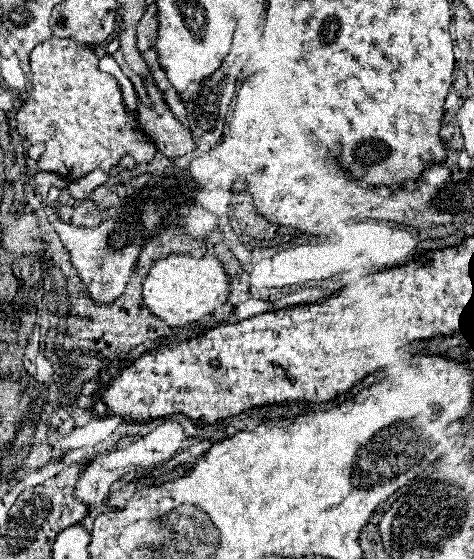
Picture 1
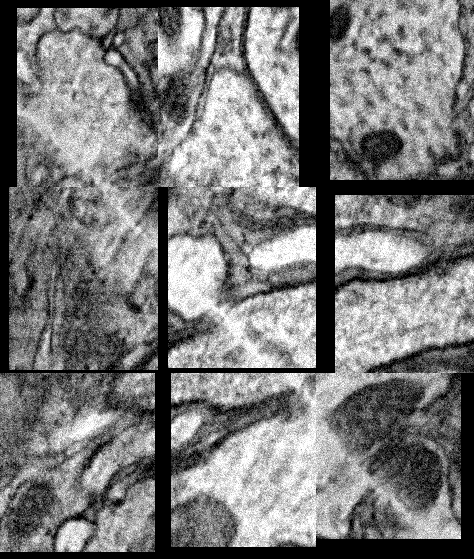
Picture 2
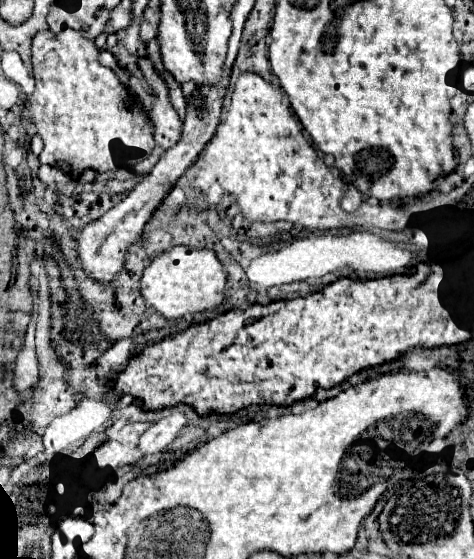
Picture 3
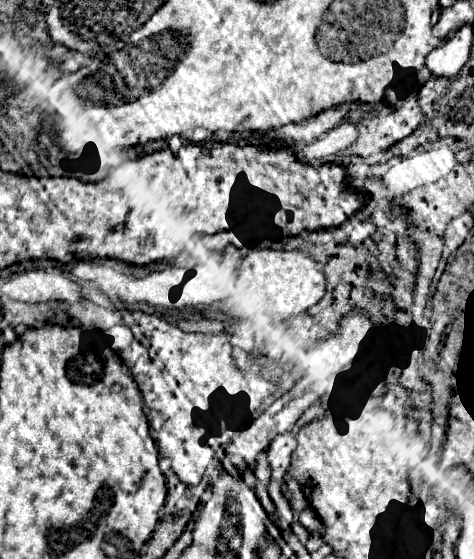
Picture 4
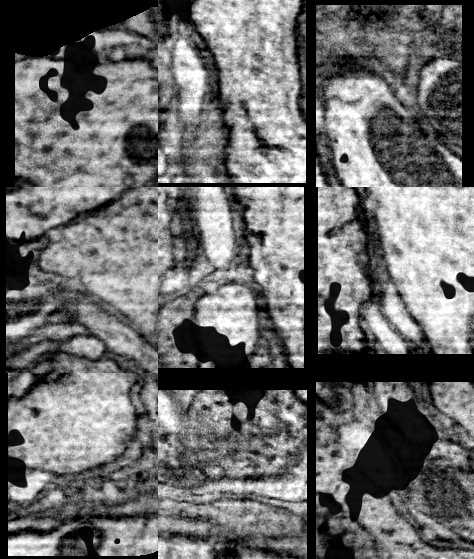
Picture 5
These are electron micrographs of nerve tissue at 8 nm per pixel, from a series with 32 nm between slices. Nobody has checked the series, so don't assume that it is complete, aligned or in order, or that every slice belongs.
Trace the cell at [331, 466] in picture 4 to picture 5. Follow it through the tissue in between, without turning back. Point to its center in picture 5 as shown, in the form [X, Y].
[79, 414]

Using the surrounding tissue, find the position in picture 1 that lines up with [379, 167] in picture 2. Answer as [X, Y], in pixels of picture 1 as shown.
[369, 174]

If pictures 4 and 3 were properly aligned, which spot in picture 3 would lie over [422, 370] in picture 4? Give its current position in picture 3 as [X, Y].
[28, 227]

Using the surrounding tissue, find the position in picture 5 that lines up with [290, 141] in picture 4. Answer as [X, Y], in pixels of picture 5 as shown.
[380, 295]

